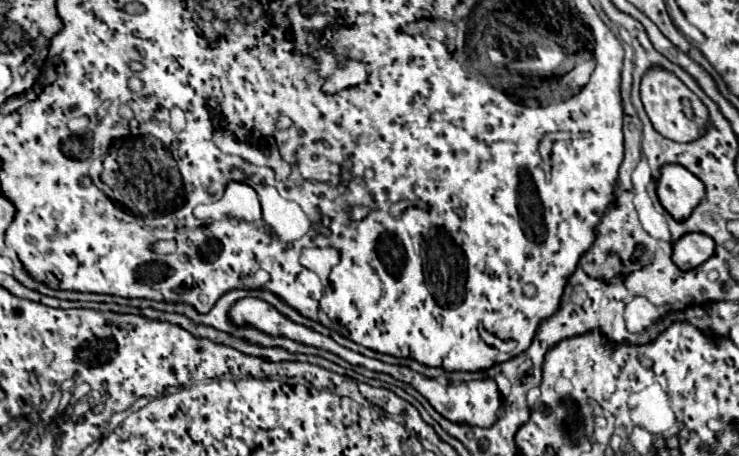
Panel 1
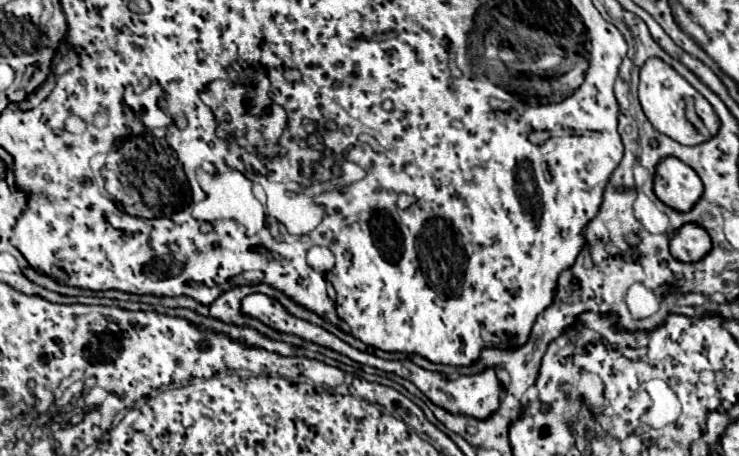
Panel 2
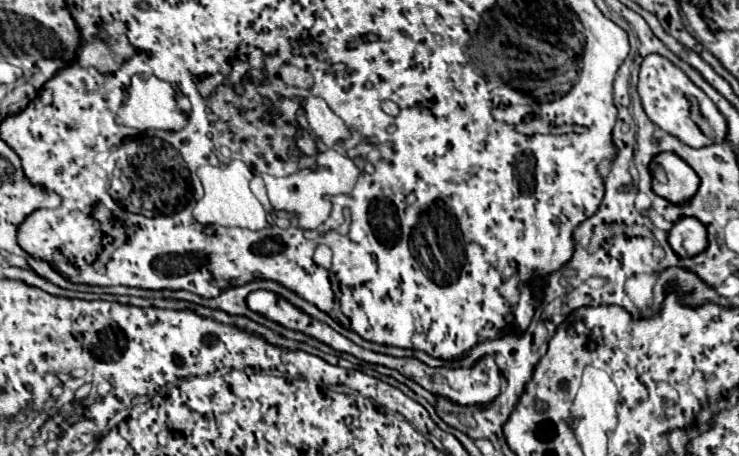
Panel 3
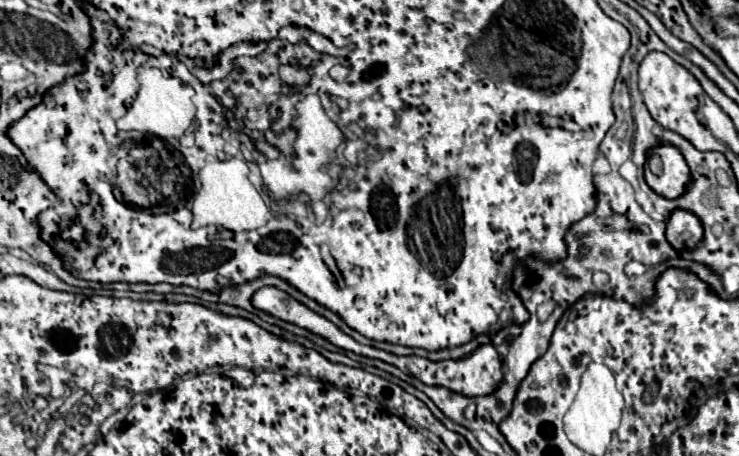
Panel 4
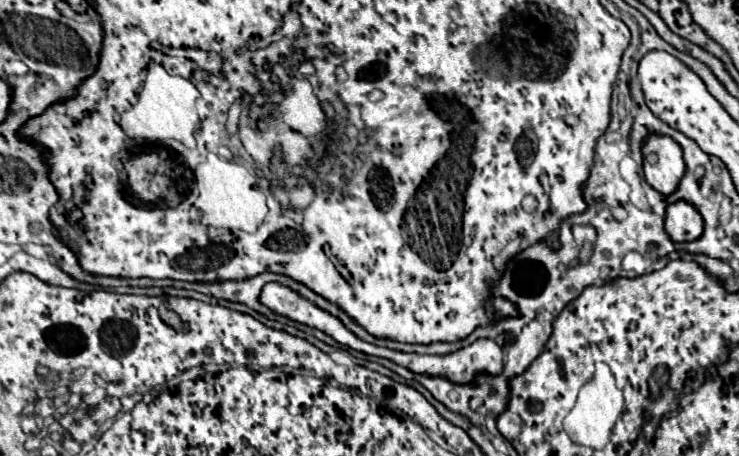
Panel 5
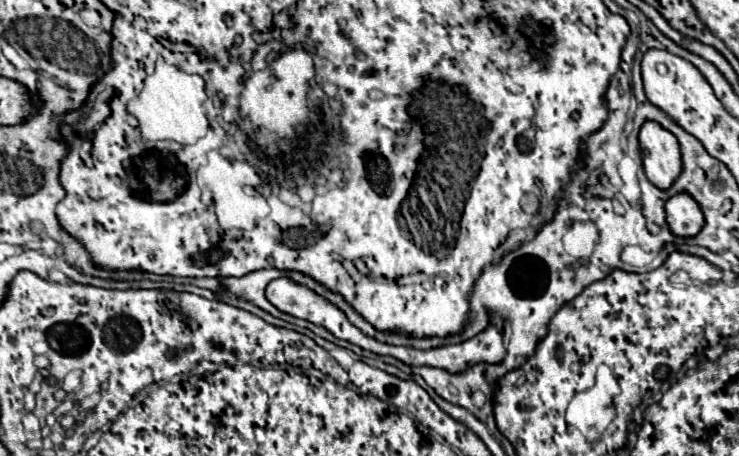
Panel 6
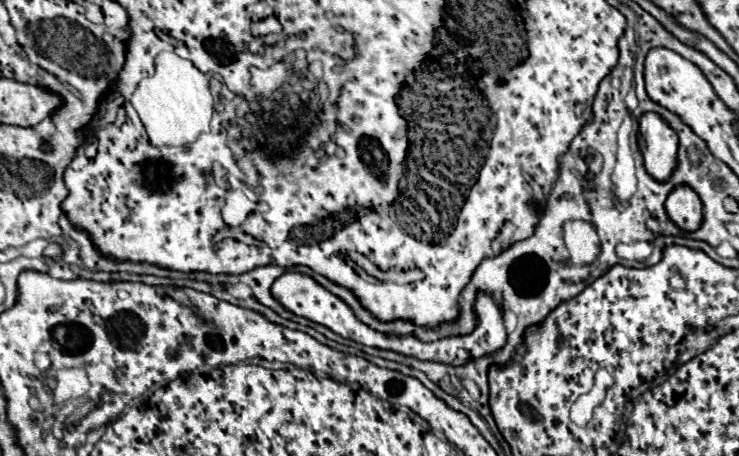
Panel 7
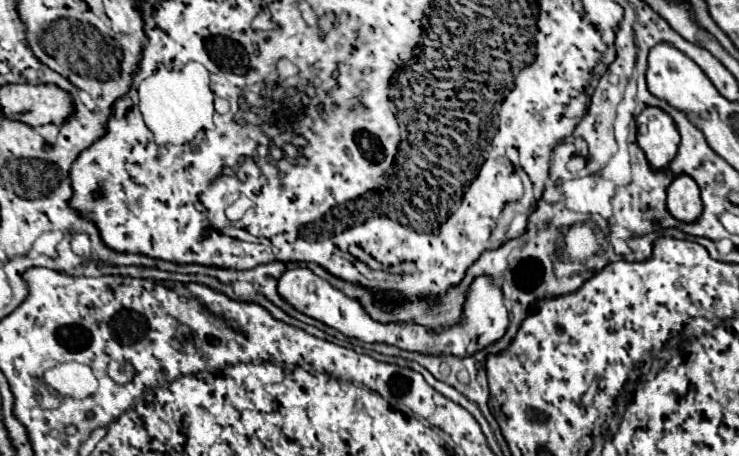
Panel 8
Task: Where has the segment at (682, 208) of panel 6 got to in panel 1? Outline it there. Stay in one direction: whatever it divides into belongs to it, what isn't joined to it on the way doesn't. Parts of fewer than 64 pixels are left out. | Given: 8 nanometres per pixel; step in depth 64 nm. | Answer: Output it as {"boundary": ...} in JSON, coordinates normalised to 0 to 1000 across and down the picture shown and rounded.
{"boundary":[[[931,509],[909,535],[909,570],[920,592],[936,592],[966,557],[966,526],[950,509]]]}

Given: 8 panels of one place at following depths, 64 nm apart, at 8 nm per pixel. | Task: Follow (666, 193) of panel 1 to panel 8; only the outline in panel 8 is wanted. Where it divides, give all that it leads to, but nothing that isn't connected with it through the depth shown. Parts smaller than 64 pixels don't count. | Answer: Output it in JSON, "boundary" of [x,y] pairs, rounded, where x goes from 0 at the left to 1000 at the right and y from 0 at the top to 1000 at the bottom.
{"boundary":[[[877,232],[861,259],[863,320],[871,329],[877,355],[888,373],[899,373],[915,342],[920,294],[904,246],[890,232]]]}

